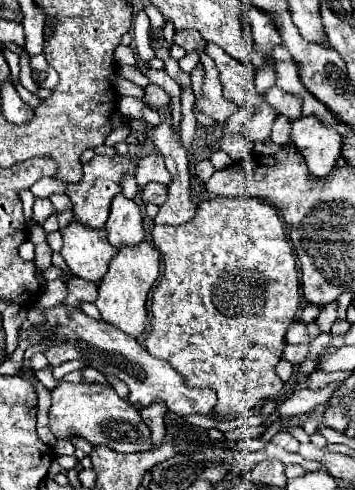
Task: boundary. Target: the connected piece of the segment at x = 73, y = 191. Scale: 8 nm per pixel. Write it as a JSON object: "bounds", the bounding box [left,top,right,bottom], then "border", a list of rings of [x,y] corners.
{"bounds":[67,154,137,230],"border":[[[125,154],[125,156],[95,156],[93,160],[89,160],[87,164],[83,164],[83,178],[77,182],[77,184],[69,184],[67,188],[67,194],[69,198],[73,200],[73,216],[77,222],[85,224],[87,228],[95,228],[95,230],[101,230],[107,222],[107,216],[109,216],[109,206],[111,206],[111,200],[117,192],[121,192],[121,176],[125,172],[135,172],[135,164],[137,164],[137,158]]]}

